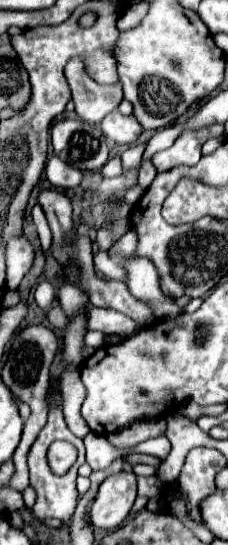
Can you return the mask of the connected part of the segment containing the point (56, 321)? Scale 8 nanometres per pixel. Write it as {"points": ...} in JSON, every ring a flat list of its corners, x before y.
{"points":[[54,304,54,306,48,310,48,314,46,314,46,316,48,316,48,322,50,322,50,326,52,326,52,328,62,330,62,328,66,326,66,324,64,324,64,322,66,322,66,318,64,318,64,312,62,312,62,308,60,308,60,306,56,306,56,304]]}

